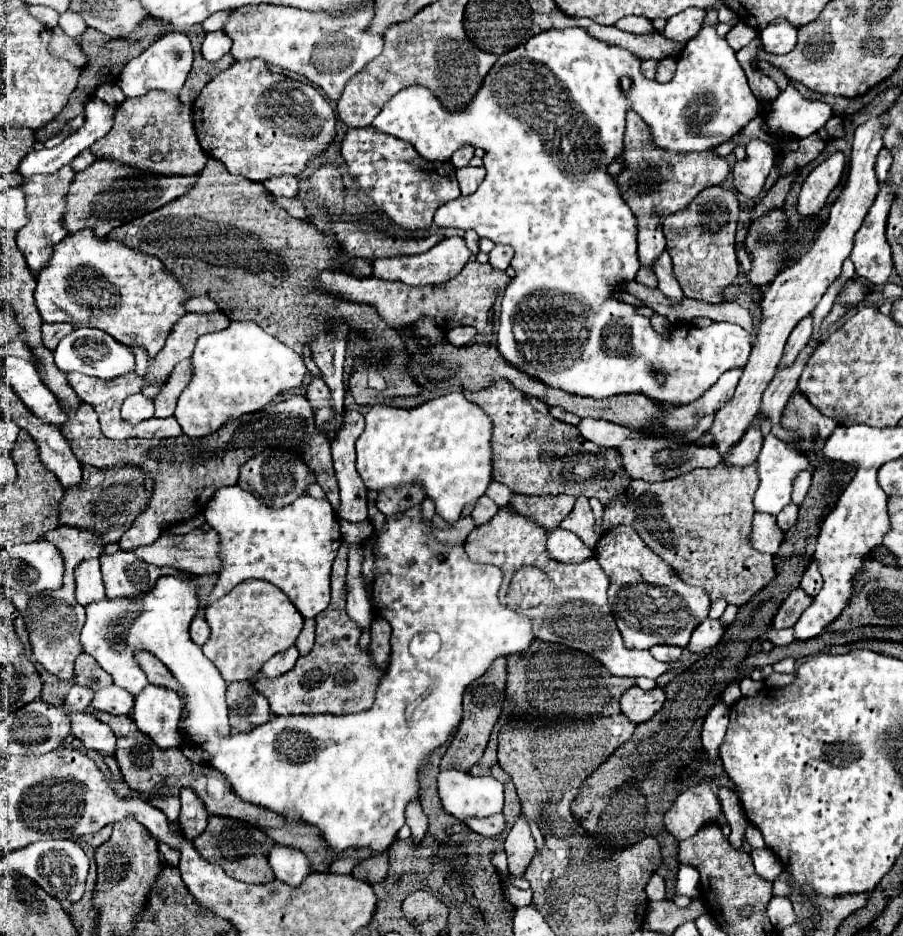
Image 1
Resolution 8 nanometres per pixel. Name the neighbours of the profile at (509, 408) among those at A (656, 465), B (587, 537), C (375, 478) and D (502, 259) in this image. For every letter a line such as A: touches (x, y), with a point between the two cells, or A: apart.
A: touches (621, 463)
B: touches (583, 495)
C: touches (490, 429)
D: apart

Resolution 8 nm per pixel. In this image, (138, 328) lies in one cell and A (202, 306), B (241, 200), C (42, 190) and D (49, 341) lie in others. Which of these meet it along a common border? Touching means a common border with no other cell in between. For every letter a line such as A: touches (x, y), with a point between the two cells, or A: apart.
A: touches (182, 304)
B: touches (154, 258)
C: touches (51, 255)
D: touches (59, 322)

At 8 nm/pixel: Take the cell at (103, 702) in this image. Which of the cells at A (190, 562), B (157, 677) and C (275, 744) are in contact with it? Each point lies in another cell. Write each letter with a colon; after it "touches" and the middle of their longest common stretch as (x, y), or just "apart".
A: apart
B: apart
C: touches (124, 688)

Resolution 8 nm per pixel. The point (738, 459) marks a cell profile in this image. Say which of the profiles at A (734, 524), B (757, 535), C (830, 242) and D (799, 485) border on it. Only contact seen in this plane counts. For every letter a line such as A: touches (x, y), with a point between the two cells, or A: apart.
A: touches (736, 466)
B: apart
C: touches (736, 441)
D: apart

